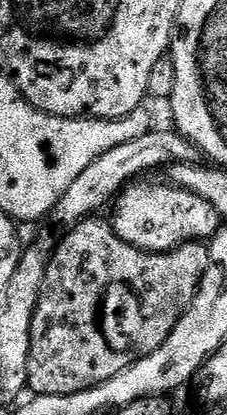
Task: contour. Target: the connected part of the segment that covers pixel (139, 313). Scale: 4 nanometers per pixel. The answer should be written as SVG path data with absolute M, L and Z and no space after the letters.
M102 216L85 218L82 222L76 223L75 226L69 227L63 234L66 235L63 236L62 242L60 238L60 241L55 245L54 255L50 258L50 263L44 272L42 287L38 293L38 303L32 316L26 384L31 391L34 389L35 395L52 396L53 394L84 392L104 380L112 380L112 376L116 376L116 372L124 372L124 368L128 368L136 360L146 358L152 352L156 352L156 348L160 348L164 344L164 340L168 340L172 328L176 328L179 320L186 315L186 309L190 307L190 301L198 294L198 286L202 283L202 277L210 263L210 247L205 241L185 242L183 246L166 250L162 254L153 254L128 244L114 231L113 225L107 219L106 222L102 219Z

